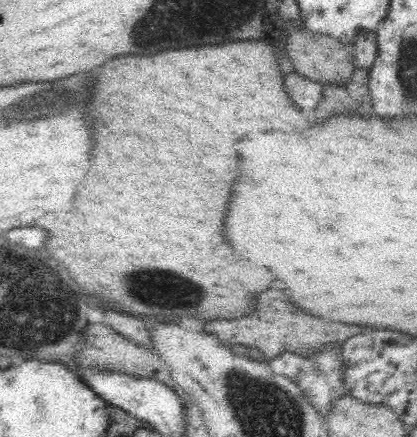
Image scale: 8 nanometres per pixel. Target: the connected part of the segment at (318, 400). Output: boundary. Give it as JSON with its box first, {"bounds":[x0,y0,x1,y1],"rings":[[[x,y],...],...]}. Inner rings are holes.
{"bounds":[265,344,345,418],"rings":[[[331,344],[325,346],[320,353],[312,357],[295,356],[295,354],[281,354],[275,358],[265,361],[271,370],[279,376],[298,380],[296,384],[303,393],[303,396],[309,400],[309,403],[319,411],[321,418],[329,412],[332,400],[337,400],[339,396],[345,395],[345,385],[343,385],[343,373],[341,373],[341,354],[339,346]]]}

